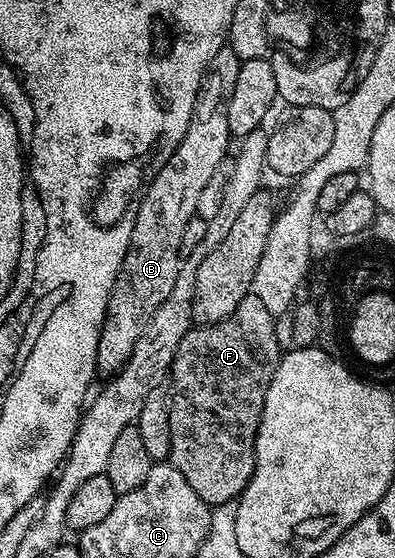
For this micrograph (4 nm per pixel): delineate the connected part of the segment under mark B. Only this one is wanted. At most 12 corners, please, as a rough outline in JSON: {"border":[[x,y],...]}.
{"border":[[212,54],[184,138],[141,193],[98,347],[121,372],[231,151],[242,61]]}

